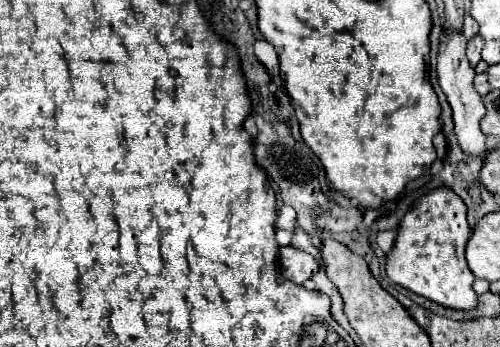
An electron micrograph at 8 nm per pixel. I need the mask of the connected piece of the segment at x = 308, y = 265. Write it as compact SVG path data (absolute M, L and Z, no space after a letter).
M280 247L280 269L286 279L302 285L318 273L318 263L310 253L294 247Z

